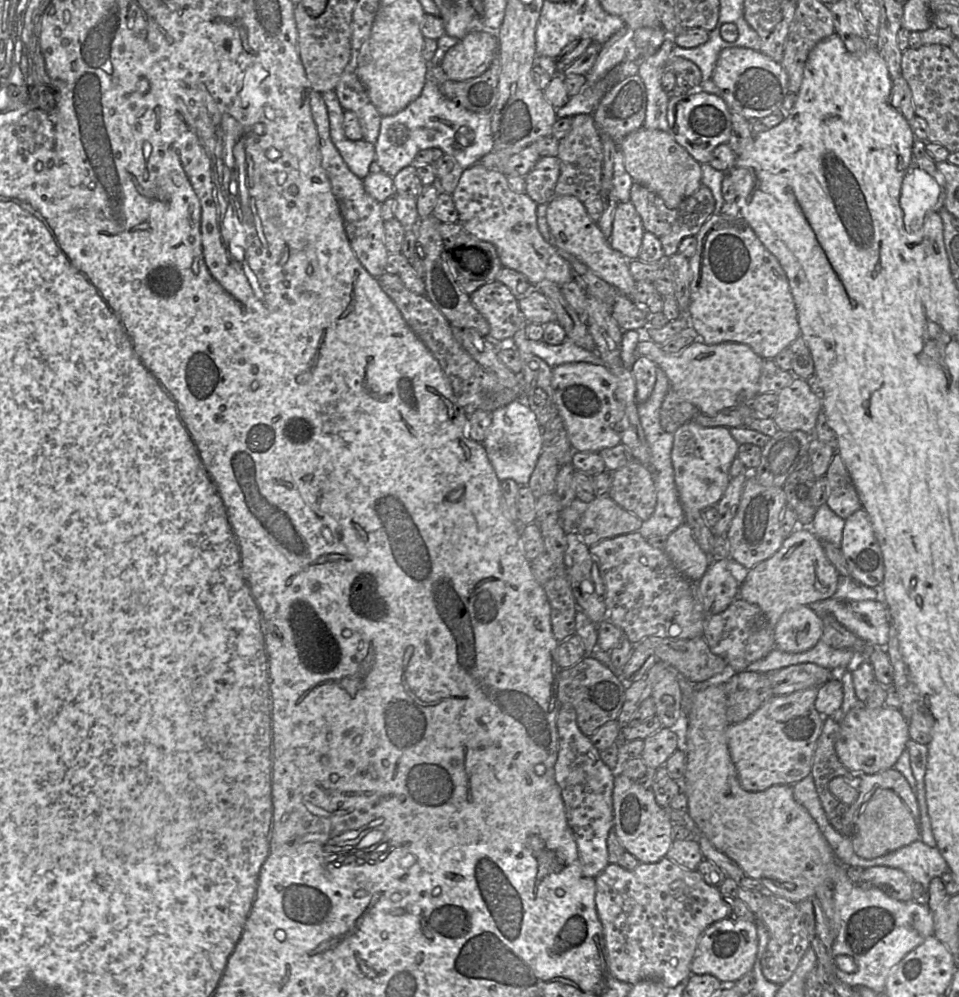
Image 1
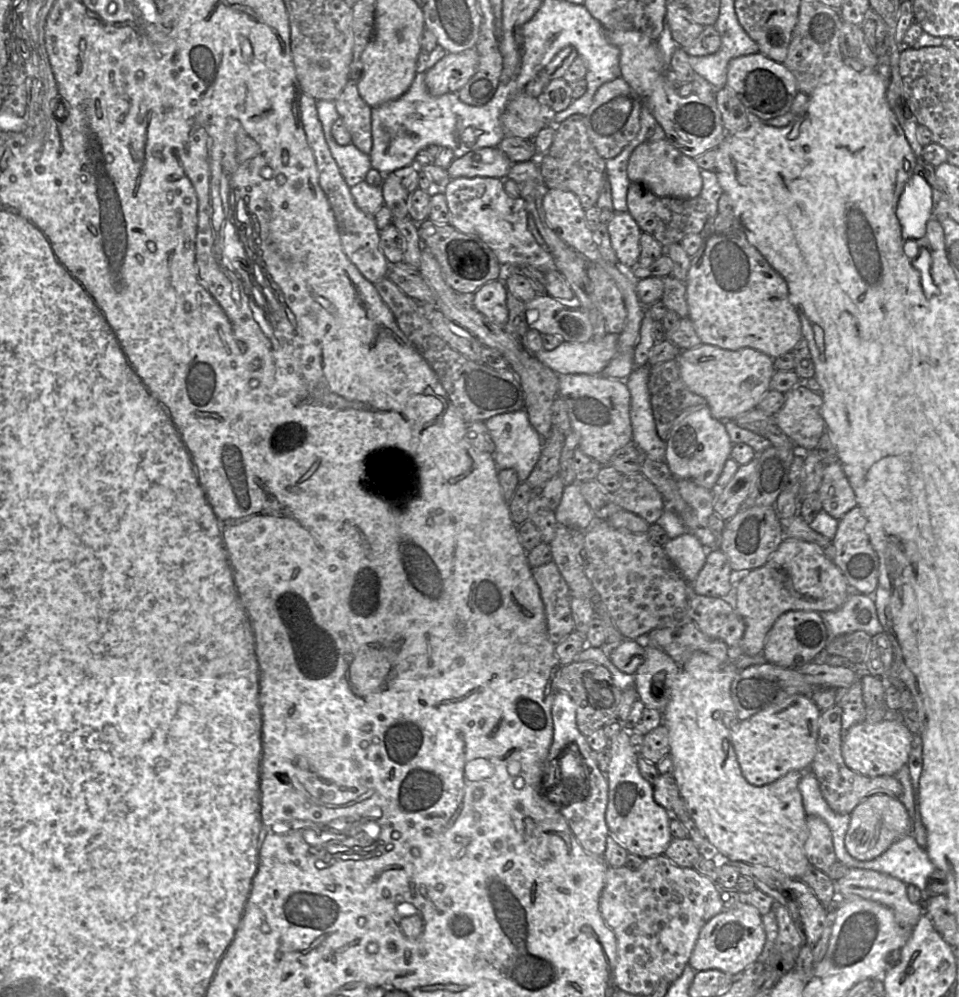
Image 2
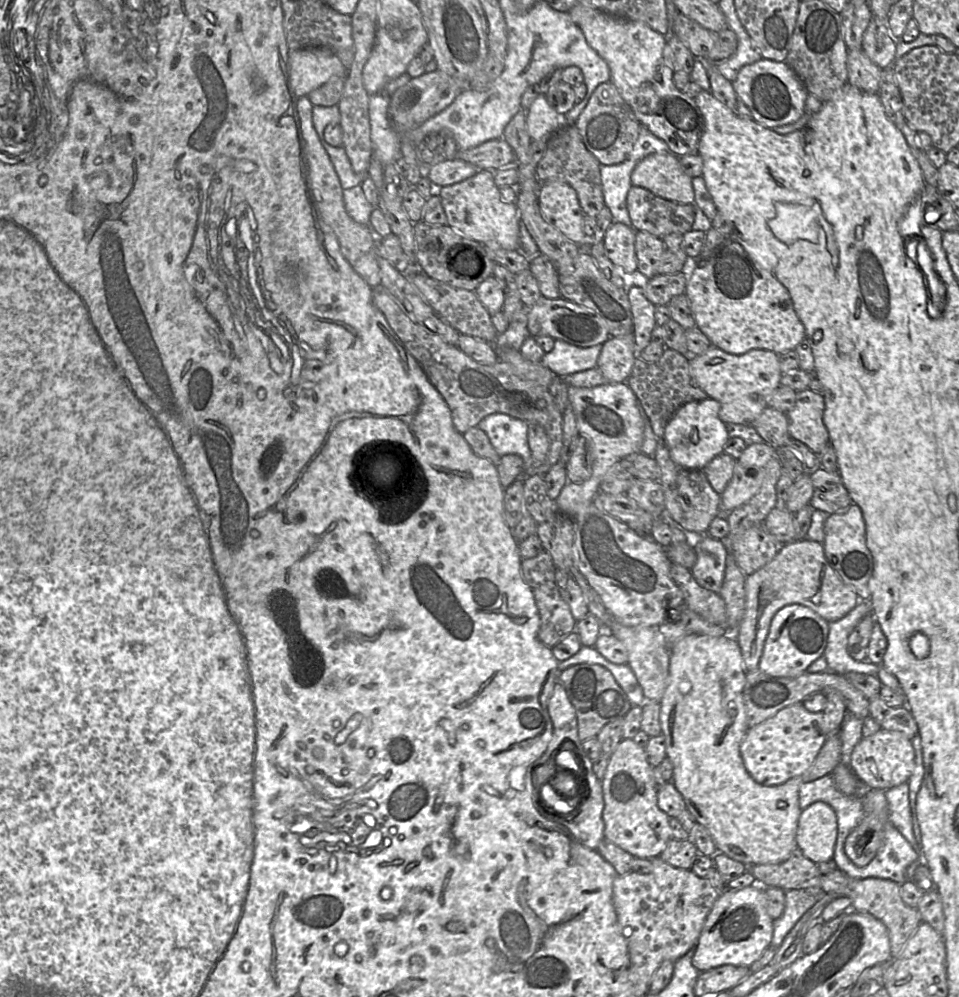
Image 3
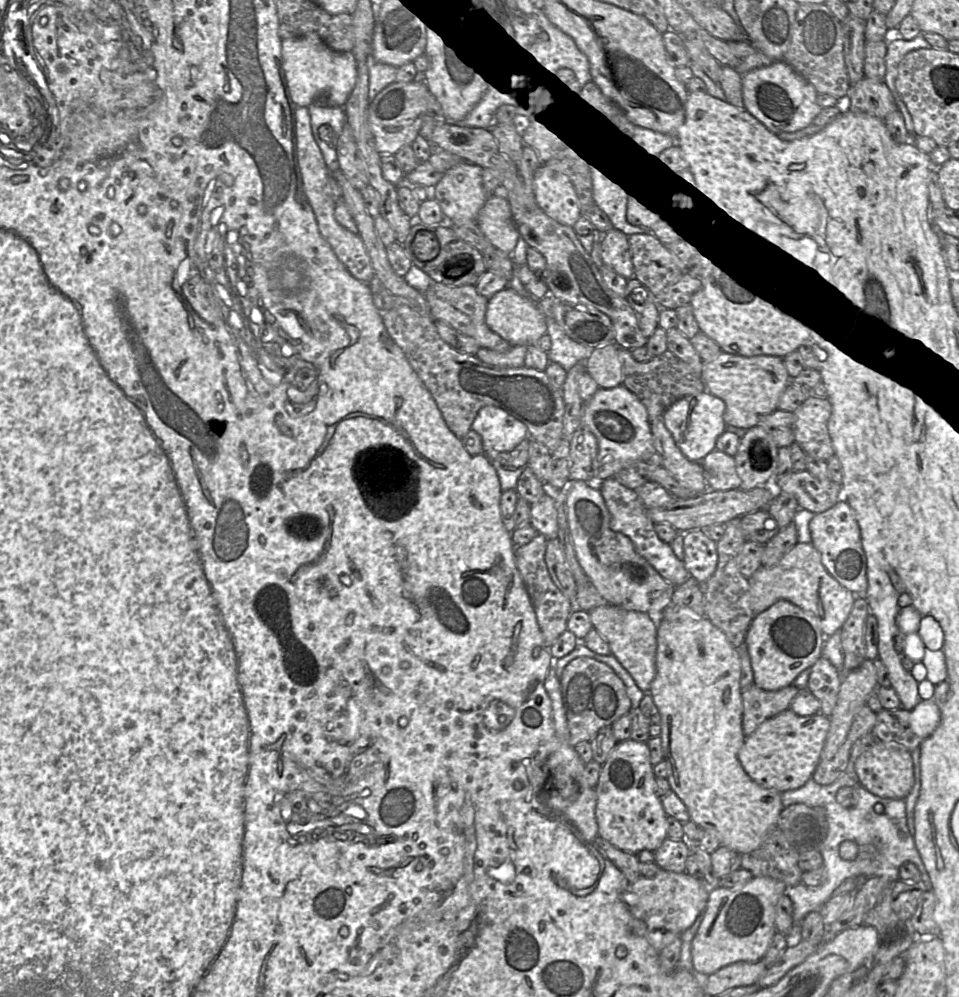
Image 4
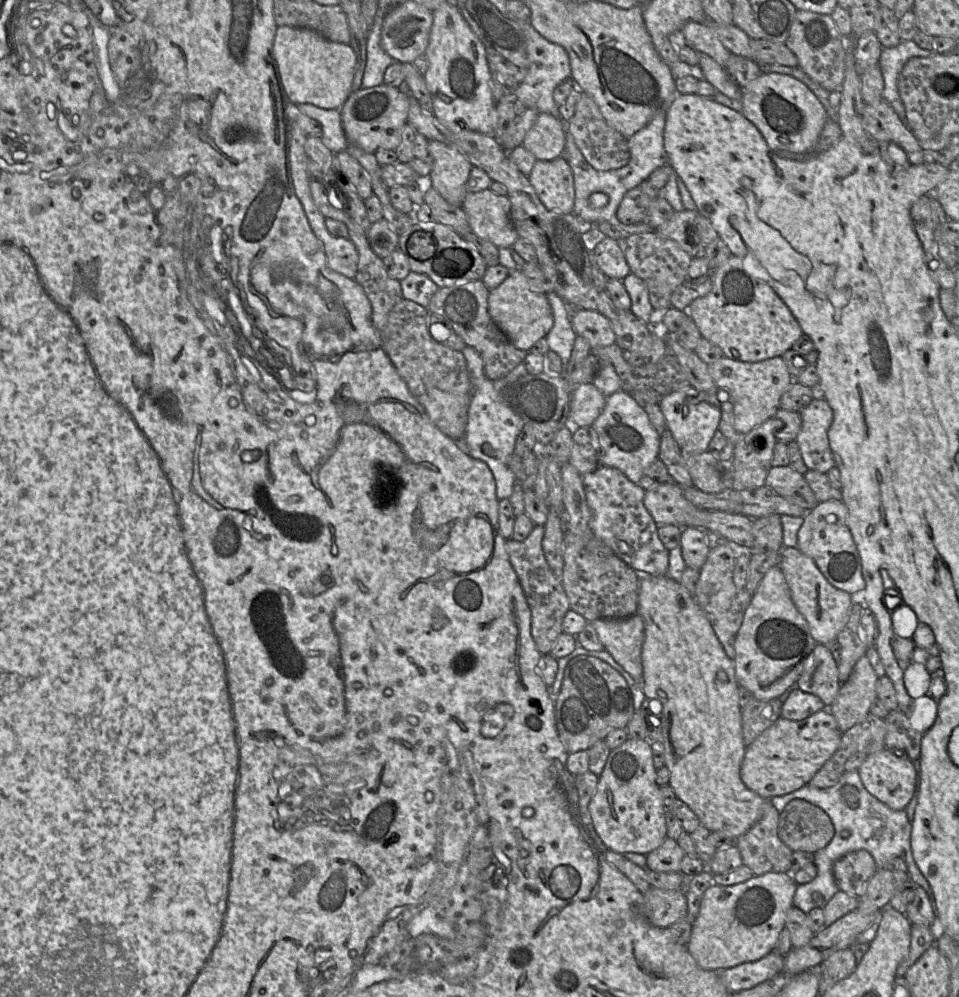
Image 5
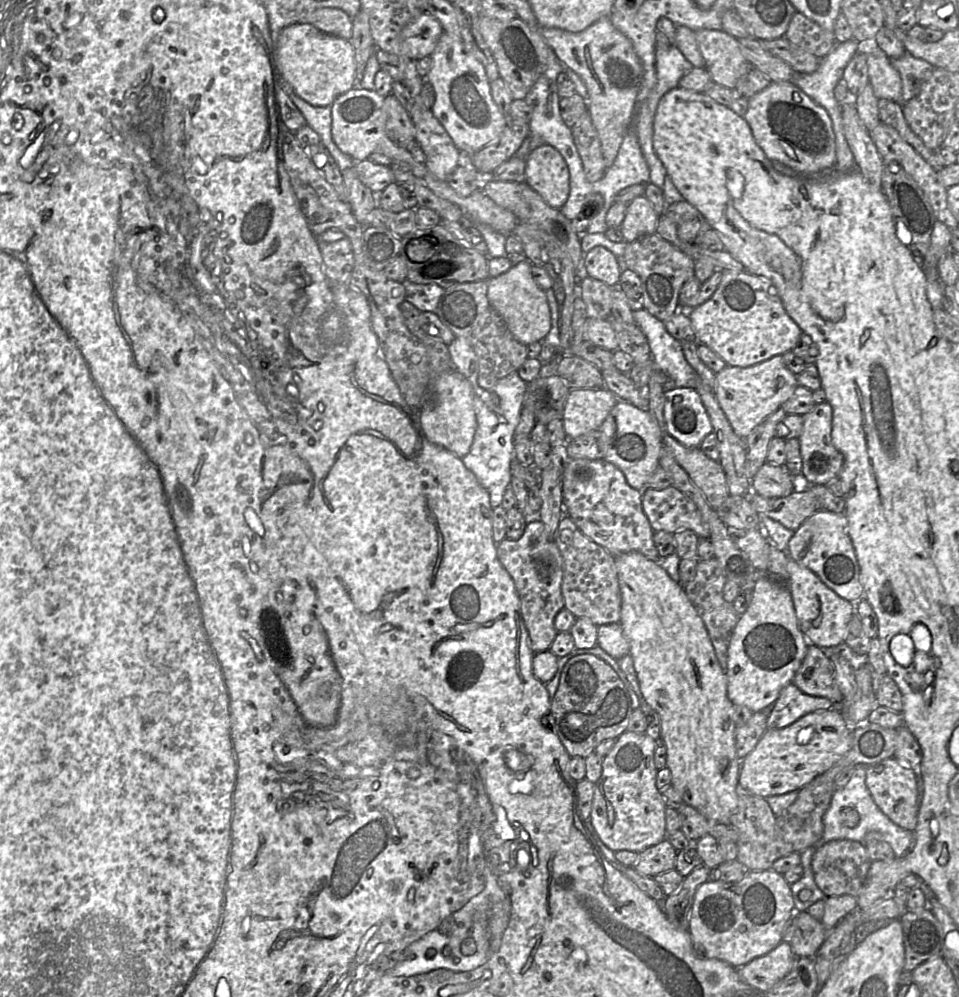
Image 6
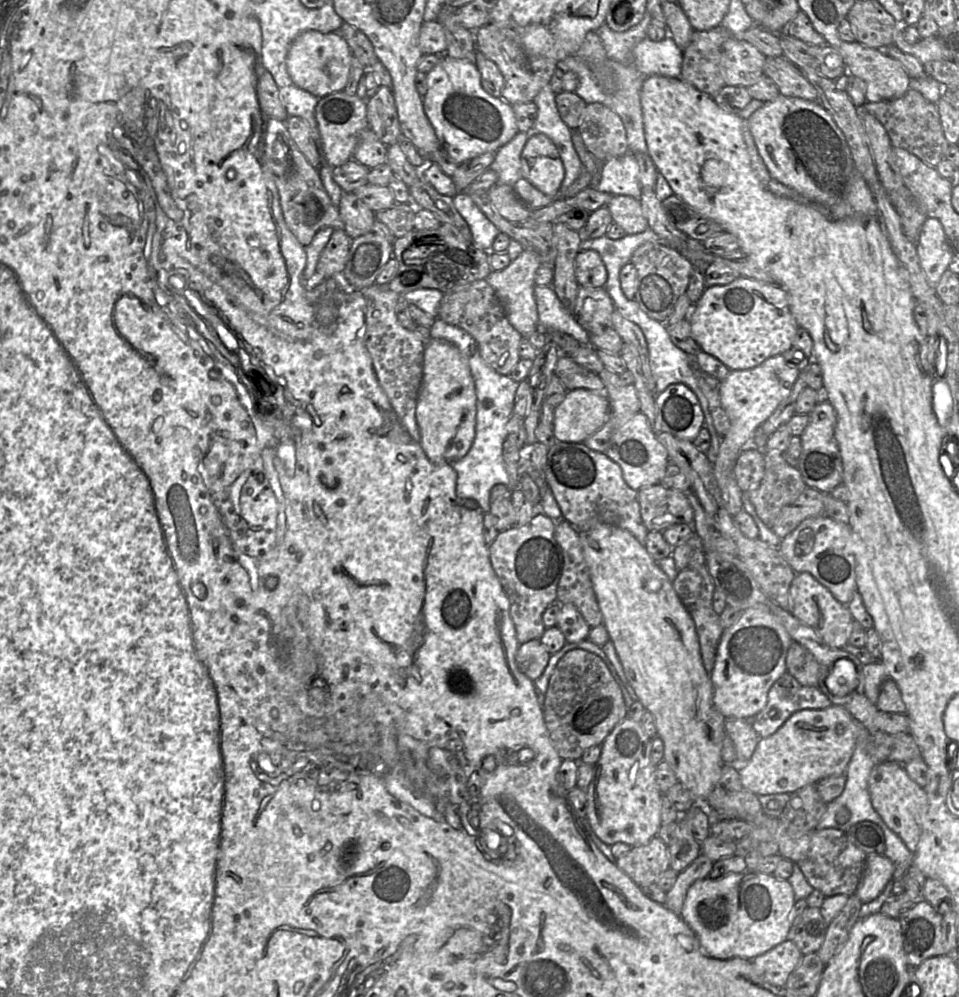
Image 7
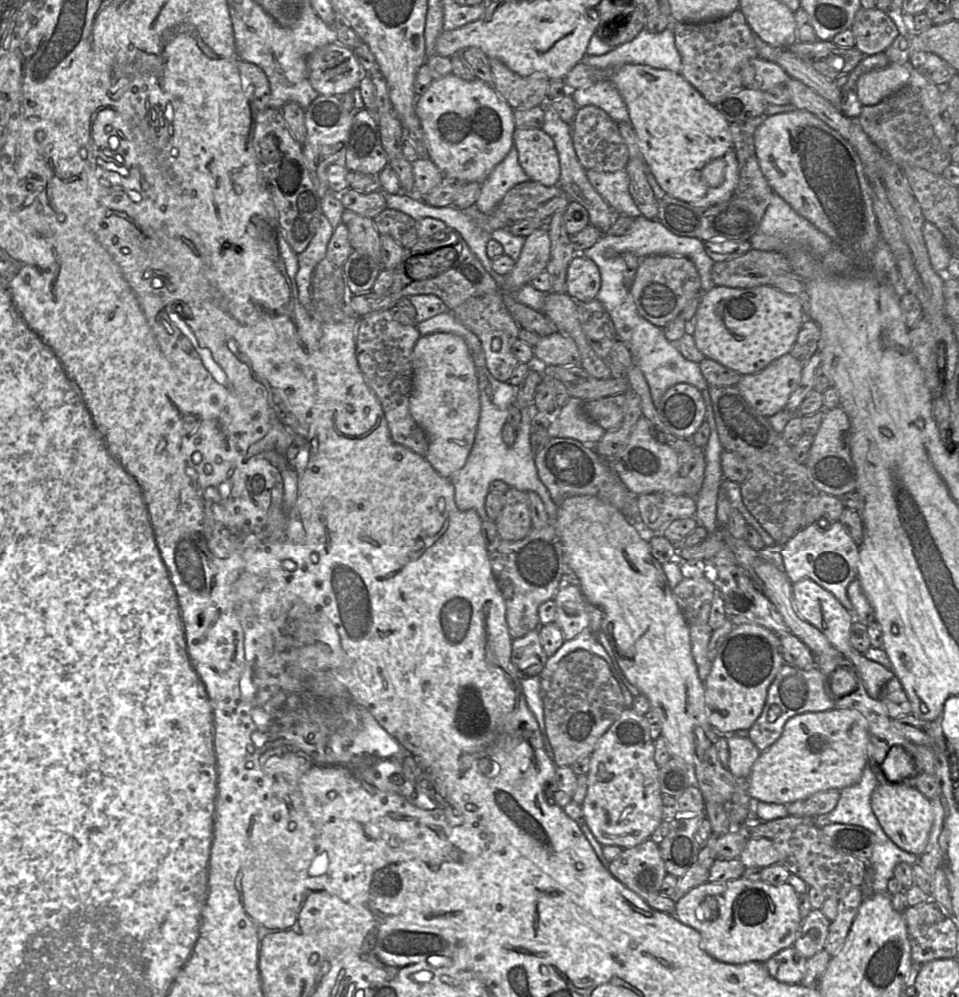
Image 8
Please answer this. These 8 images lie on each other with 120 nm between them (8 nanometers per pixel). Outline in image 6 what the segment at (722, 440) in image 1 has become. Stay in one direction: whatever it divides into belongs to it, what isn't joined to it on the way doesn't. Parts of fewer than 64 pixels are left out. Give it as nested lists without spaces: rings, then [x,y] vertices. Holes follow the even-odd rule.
[[[677,387],[666,391],[664,398],[669,434],[687,447],[700,448],[713,426],[698,392],[690,387]]]

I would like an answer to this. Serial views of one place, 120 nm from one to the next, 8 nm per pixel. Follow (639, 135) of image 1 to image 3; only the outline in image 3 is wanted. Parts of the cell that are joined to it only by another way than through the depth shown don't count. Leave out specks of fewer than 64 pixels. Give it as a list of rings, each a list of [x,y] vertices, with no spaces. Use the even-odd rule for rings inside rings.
[[[670,151],[647,155],[637,163],[631,174],[633,186],[683,204],[694,204],[692,179],[685,173],[679,157]]]

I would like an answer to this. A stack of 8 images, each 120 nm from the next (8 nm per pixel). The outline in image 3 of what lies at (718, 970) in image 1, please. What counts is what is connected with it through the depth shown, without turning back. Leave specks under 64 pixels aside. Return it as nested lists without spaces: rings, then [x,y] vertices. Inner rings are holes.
[[[759,884],[729,890],[721,894],[708,914],[692,959],[693,966],[704,972],[722,965],[750,967],[771,946],[773,920],[765,906],[764,887]]]

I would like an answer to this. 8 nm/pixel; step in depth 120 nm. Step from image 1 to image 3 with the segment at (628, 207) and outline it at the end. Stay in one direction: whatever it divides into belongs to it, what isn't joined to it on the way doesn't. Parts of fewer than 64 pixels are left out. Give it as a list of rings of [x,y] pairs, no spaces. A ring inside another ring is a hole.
[[[613,222],[603,238],[608,258],[623,273],[633,273],[637,270],[636,231],[633,227],[621,222]]]

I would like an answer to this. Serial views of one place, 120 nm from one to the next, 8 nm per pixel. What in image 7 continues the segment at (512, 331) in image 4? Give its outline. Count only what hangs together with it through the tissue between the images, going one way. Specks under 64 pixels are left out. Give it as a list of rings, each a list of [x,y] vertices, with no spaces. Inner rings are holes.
[[[524,250],[509,266],[500,271],[492,271],[485,279],[495,290],[509,322],[524,338],[528,338],[532,333],[540,329],[534,295],[535,275],[540,266],[538,256],[532,251]]]

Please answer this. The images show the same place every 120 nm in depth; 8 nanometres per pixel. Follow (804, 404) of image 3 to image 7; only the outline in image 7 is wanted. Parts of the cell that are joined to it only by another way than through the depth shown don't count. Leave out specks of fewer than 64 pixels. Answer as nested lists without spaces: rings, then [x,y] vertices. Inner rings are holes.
[[[830,402],[817,404],[809,414],[810,421],[802,433],[802,453],[798,469],[807,486],[814,487],[823,493],[830,493],[843,483],[843,462],[838,442],[835,438],[837,414]]]

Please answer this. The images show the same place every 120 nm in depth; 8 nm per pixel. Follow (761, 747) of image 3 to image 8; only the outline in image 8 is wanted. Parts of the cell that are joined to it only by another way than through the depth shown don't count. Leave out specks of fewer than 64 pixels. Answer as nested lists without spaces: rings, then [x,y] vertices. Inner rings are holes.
[[[835,708],[793,716],[784,725],[780,738],[762,751],[747,778],[748,794],[754,801],[788,805],[829,789],[841,790],[857,783],[868,764],[869,734],[865,718],[857,711]]]

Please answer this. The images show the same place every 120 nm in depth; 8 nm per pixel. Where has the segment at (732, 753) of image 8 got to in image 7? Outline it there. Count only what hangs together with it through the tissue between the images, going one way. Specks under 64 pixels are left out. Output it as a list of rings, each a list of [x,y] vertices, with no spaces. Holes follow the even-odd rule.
[[[729,717],[725,720],[725,732],[735,747],[736,764],[746,764],[753,755],[760,737],[747,719]]]

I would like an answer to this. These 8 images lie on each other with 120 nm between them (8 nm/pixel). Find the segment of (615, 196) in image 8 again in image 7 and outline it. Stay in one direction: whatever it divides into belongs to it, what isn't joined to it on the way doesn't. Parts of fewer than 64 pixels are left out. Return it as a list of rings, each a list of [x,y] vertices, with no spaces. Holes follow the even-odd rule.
[[[633,153],[601,162],[601,176],[595,190],[613,196],[627,195],[637,200],[641,197],[639,165]]]

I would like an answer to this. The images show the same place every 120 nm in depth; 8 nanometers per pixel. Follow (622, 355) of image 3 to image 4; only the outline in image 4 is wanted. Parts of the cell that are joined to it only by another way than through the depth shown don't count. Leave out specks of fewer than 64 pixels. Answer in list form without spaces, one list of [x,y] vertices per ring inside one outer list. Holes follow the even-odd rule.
[[[616,343],[595,348],[586,361],[586,372],[600,388],[610,389],[622,385],[623,370],[619,360],[620,347]]]

